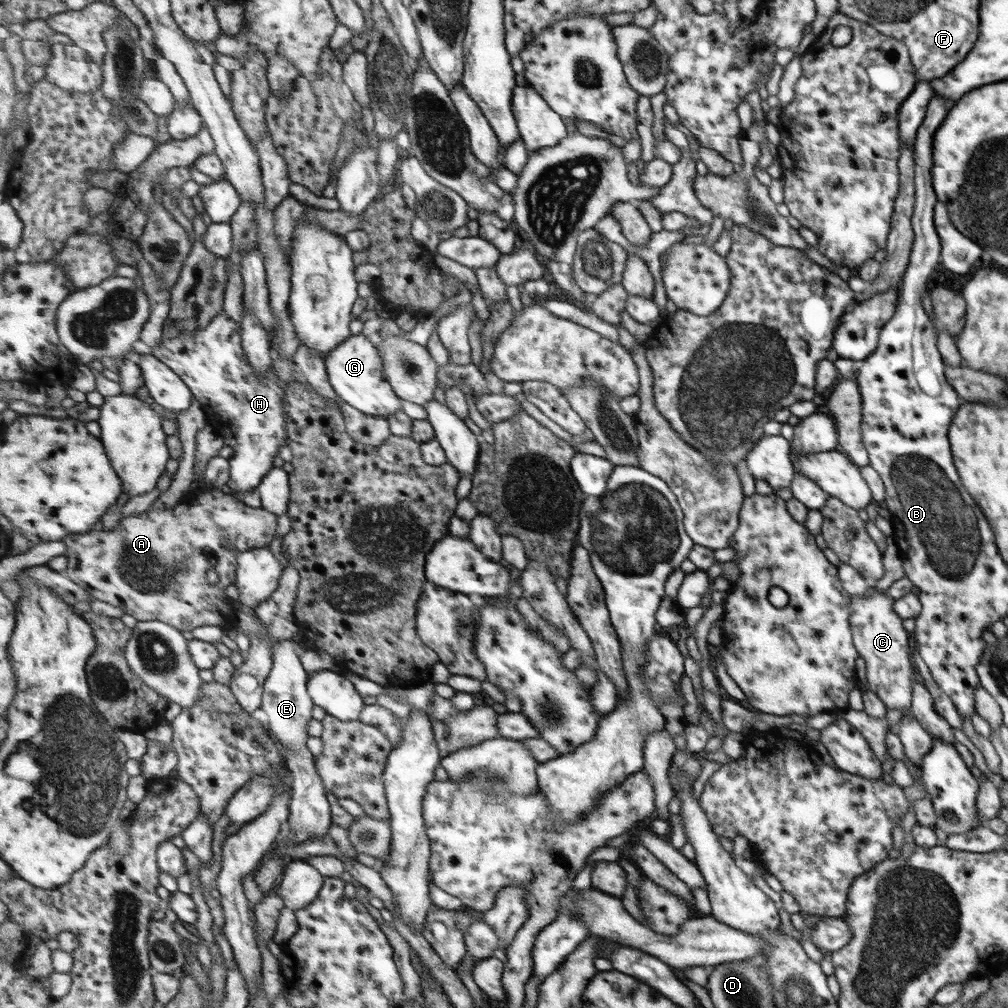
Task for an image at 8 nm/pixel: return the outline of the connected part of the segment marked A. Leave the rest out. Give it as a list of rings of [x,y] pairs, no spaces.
[[[213,488],[210,492],[205,492],[205,494],[201,493],[189,496],[175,508],[157,510],[150,507],[134,518],[129,517],[127,520],[121,520],[118,526],[112,528],[110,531],[92,530],[90,533],[72,534],[64,538],[63,542],[68,548],[68,553],[66,554],[68,558],[68,568],[65,570],[65,574],[69,576],[69,579],[72,579],[75,583],[89,591],[97,600],[117,606],[125,613],[134,616],[141,622],[151,620],[165,621],[165,624],[170,624],[180,631],[190,631],[205,625],[230,627],[233,626],[237,620],[237,616],[235,615],[237,605],[234,601],[227,598],[225,588],[229,585],[236,585],[238,580],[237,556],[251,549],[267,548],[267,546],[275,540],[278,534],[278,528],[278,516],[271,513],[269,510],[265,510],[265,508],[262,507],[251,508],[251,506],[239,502],[227,489],[221,490]]]

